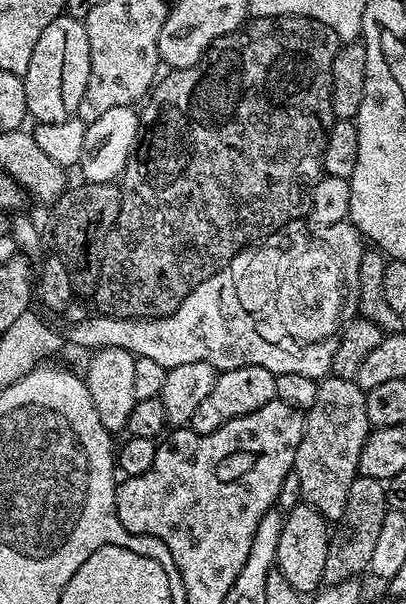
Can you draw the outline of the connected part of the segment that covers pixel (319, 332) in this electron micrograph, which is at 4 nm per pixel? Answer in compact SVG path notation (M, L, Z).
M352 223L343 224L322 224L308 236L305 232L293 232L294 230L282 230L272 232L270 236L264 240L254 243L252 246L245 248L236 256L231 258L231 262L227 262L216 272L211 278L207 278L199 286L195 286L195 290L191 290L191 294L187 294L187 298L183 298L183 302L169 316L155 316L152 320L115 320L110 319L108 322L106 317L100 314L90 315L83 322L72 325L67 333L68 343L71 345L78 344L81 348L89 348L88 350L96 350L98 348L126 348L128 352L132 352L134 356L146 356L152 358L153 361L159 362L159 366L163 366L166 370L175 366L183 366L183 362L207 362L212 368L221 372L227 370L235 370L239 366L263 366L263 370L271 370L275 374L307 374L307 378L320 381L324 377L328 377L331 372L331 364L328 359L320 360L319 353L325 353L326 357L331 358L337 349L336 341L343 331L343 325L346 323L347 315L345 311L352 309L357 302L357 287L361 279L359 278L359 262L363 251L363 237Z

